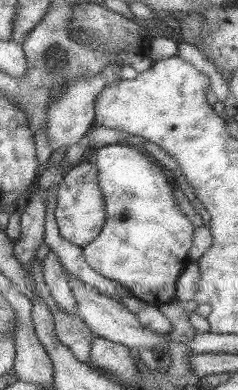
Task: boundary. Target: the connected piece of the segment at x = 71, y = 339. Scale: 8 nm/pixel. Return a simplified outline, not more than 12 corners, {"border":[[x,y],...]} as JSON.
{"border":[[50,312],[57,340],[89,364],[94,336],[77,315]]}

